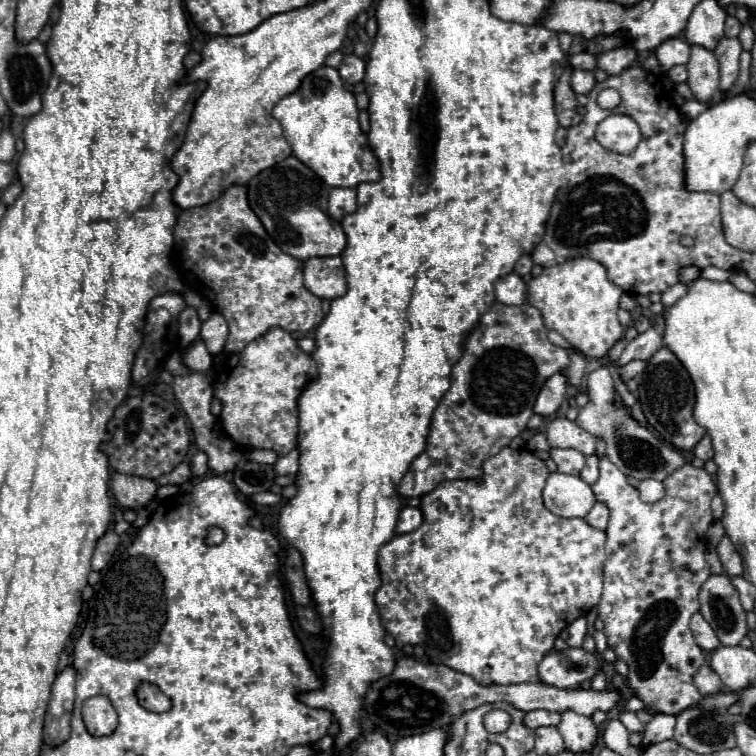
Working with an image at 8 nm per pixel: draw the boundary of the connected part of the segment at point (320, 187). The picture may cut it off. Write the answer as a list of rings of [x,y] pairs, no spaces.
[[[294,156],[248,182],[250,204],[266,226],[266,232],[282,250],[286,250],[286,254],[298,260],[308,260],[312,256],[340,256],[346,246],[342,224],[328,216],[330,190],[330,186]]]

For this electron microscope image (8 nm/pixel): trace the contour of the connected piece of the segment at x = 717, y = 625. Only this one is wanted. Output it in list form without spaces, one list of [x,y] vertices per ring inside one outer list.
[[[710,574],[700,588],[700,614],[710,622],[724,646],[736,646],[746,636],[746,612],[738,600],[738,590],[726,574]]]

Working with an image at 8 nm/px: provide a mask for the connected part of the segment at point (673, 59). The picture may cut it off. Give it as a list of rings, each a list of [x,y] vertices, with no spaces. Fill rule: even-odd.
[[[670,38],[656,48],[656,58],[660,60],[664,72],[670,70],[670,66],[686,64],[690,58],[690,44],[684,38]]]

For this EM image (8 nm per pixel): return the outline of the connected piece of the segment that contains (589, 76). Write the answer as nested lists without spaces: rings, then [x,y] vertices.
[[[574,68],[572,76],[570,76],[570,86],[576,94],[588,94],[594,88],[596,80],[594,80],[594,72],[590,70],[582,70],[582,68]]]

